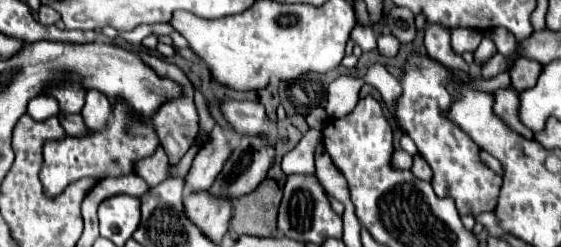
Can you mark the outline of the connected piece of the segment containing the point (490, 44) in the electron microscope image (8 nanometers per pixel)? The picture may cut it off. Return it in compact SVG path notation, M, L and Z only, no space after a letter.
M484 35L480 47L478 47L476 53L474 53L474 59L476 59L478 65L480 65L480 63L484 63L486 59L490 59L492 55L496 55L496 45L494 45L494 41L492 41L488 35Z

